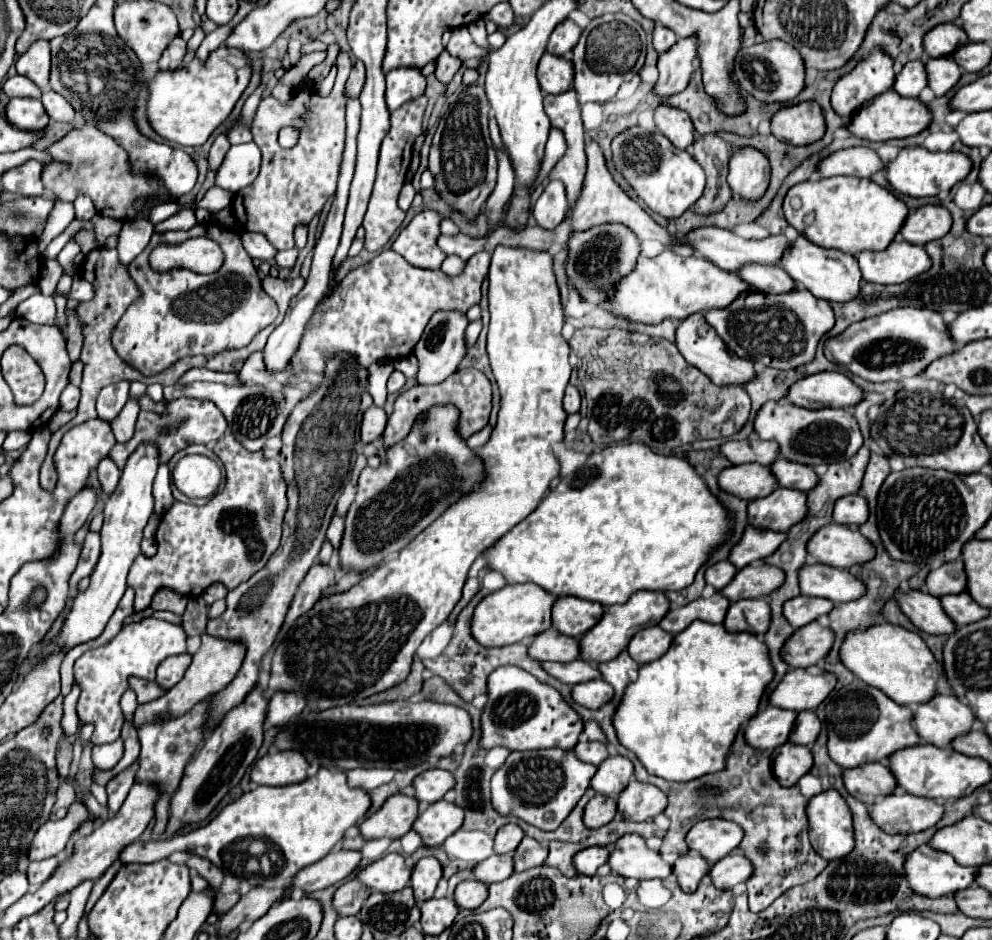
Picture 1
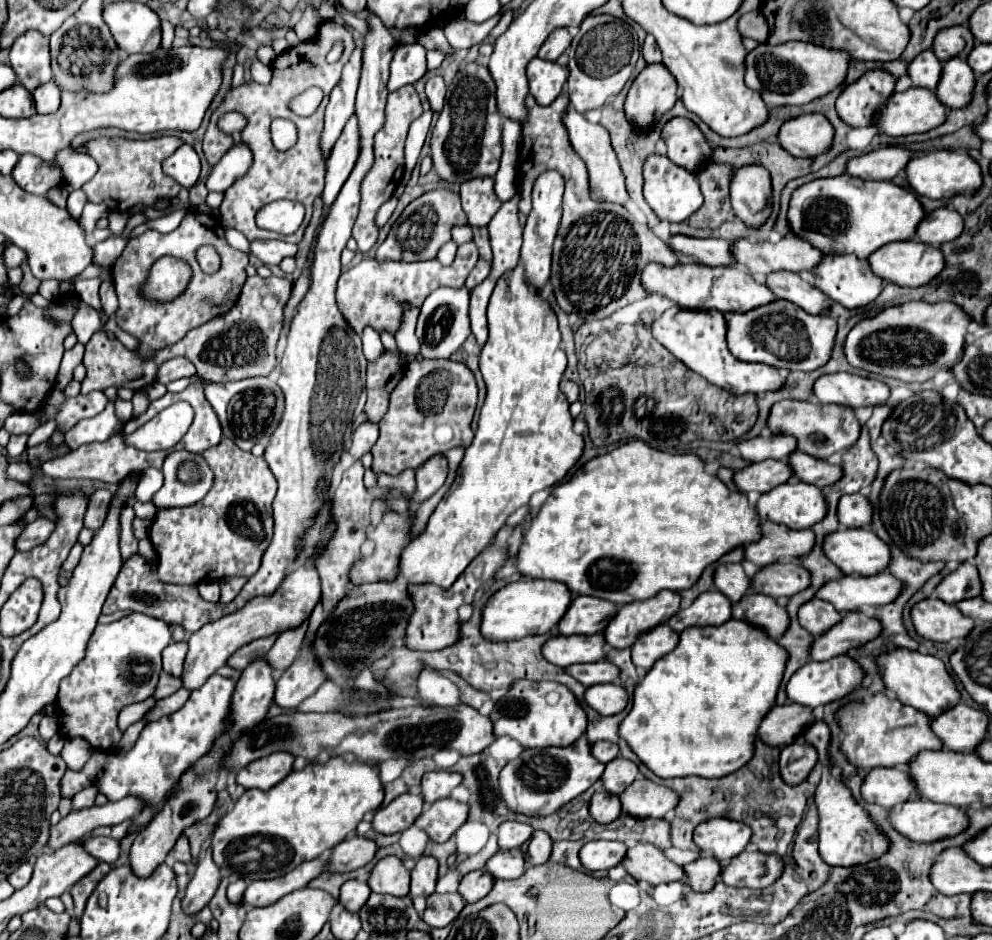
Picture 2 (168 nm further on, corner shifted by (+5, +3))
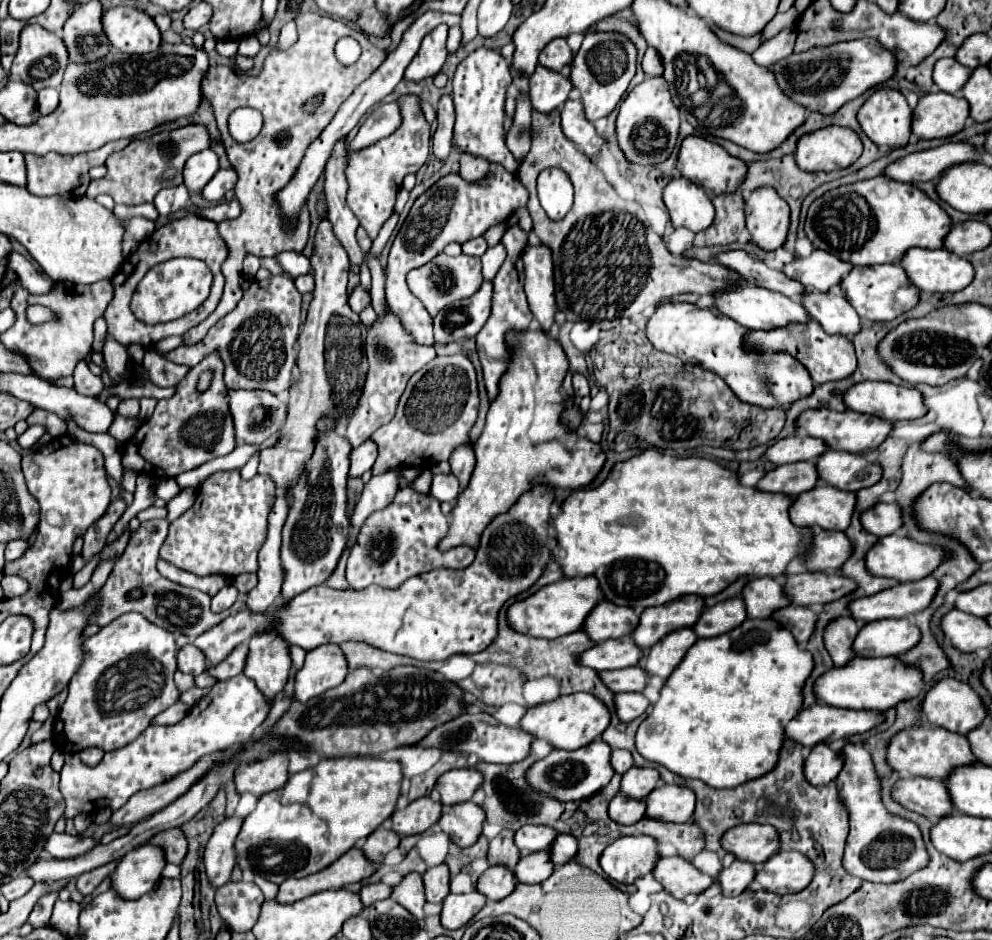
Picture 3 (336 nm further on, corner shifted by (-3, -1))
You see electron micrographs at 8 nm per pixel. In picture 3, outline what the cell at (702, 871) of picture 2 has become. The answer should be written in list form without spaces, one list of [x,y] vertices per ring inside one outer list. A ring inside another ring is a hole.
[[[735,861],[731,867],[727,867],[727,869],[723,869],[719,873],[721,893],[725,893],[729,897],[741,895],[751,885],[755,875],[757,875],[757,867],[755,865],[751,865],[747,861]]]

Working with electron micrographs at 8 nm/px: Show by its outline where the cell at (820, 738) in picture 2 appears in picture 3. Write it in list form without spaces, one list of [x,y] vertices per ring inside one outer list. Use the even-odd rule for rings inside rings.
[[[853,743],[843,747],[847,757],[845,769],[837,777],[841,799],[849,809],[849,837],[845,843],[843,865],[845,871],[871,883],[897,883],[907,879],[911,873],[927,867],[929,853],[923,843],[923,835],[913,821],[891,815],[881,801],[881,783],[875,773],[871,755]]]

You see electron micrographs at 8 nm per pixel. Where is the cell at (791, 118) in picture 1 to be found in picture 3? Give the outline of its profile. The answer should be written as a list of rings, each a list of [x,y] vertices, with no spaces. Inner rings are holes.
[[[829,127],[803,135],[797,143],[795,161],[807,173],[829,173],[853,165],[861,153],[863,143],[853,129]]]

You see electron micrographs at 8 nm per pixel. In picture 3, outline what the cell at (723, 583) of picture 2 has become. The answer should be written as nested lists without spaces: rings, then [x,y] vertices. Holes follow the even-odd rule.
[[[771,577],[751,579],[743,589],[743,599],[747,605],[747,615],[759,617],[759,619],[769,619],[775,611],[791,603],[783,583]]]

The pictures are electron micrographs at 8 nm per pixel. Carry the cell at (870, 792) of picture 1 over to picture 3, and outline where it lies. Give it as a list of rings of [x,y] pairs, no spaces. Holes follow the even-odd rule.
[[[907,777],[897,781],[893,797],[897,803],[907,805],[907,809],[917,811],[931,821],[939,821],[951,815],[953,811],[953,803],[949,803],[949,791],[945,787],[945,781]]]

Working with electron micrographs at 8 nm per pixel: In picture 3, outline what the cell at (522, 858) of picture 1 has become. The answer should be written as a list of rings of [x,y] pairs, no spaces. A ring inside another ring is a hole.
[[[561,833],[551,847],[551,861],[555,865],[565,865],[569,863],[579,851],[579,843],[571,833]]]

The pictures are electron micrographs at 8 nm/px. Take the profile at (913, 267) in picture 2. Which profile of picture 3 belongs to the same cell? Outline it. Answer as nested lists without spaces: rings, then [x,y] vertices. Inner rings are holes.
[[[945,247],[909,249],[899,263],[913,285],[929,293],[955,293],[973,281],[973,265]]]

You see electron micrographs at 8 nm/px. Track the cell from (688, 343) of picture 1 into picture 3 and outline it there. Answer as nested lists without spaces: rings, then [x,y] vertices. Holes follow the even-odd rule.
[[[659,303],[647,321],[647,339],[659,351],[679,357],[683,363],[701,365],[725,379],[731,391],[749,405],[763,409],[791,405],[813,393],[809,371],[789,353],[775,353],[775,357],[753,353],[745,349],[745,329],[731,317],[717,309],[701,309],[691,303]]]

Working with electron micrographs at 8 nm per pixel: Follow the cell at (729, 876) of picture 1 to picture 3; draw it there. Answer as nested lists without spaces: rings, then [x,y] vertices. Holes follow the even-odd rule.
[[[779,851],[757,871],[755,881],[759,881],[767,891],[777,895],[799,893],[811,883],[815,875],[815,865],[797,851]]]

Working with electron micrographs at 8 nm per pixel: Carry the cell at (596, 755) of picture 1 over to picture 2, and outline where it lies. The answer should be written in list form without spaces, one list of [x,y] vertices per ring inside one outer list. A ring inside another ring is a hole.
[[[595,741],[595,743],[591,743],[591,755],[599,763],[609,763],[611,759],[615,759],[619,755],[619,747],[609,741]]]

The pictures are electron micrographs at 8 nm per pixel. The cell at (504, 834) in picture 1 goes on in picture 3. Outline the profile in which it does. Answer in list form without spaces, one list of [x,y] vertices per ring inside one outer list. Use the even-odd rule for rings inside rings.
[[[525,825],[519,831],[515,831],[515,845],[521,849],[521,855],[533,851],[547,851],[551,849],[551,843],[557,835],[559,831],[547,825]]]

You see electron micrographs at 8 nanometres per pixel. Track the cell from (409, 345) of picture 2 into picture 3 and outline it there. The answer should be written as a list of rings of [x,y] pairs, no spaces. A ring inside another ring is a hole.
[[[495,165],[491,173],[475,183],[467,183],[461,179],[459,173],[449,173],[441,177],[433,187],[429,187],[423,195],[417,197],[413,203],[403,227],[399,229],[391,253],[389,253],[389,263],[387,263],[387,281],[385,281],[385,295],[387,303],[397,313],[407,329],[411,329],[413,337],[419,343],[433,343],[433,319],[429,317],[425,305],[407,289],[405,275],[429,263],[433,257],[437,257],[443,247],[451,241],[465,243],[469,239],[475,239],[483,235],[489,227],[505,221],[515,213],[519,207],[525,207],[529,199],[527,189],[523,183],[513,177],[509,171],[505,171],[501,165]]]

